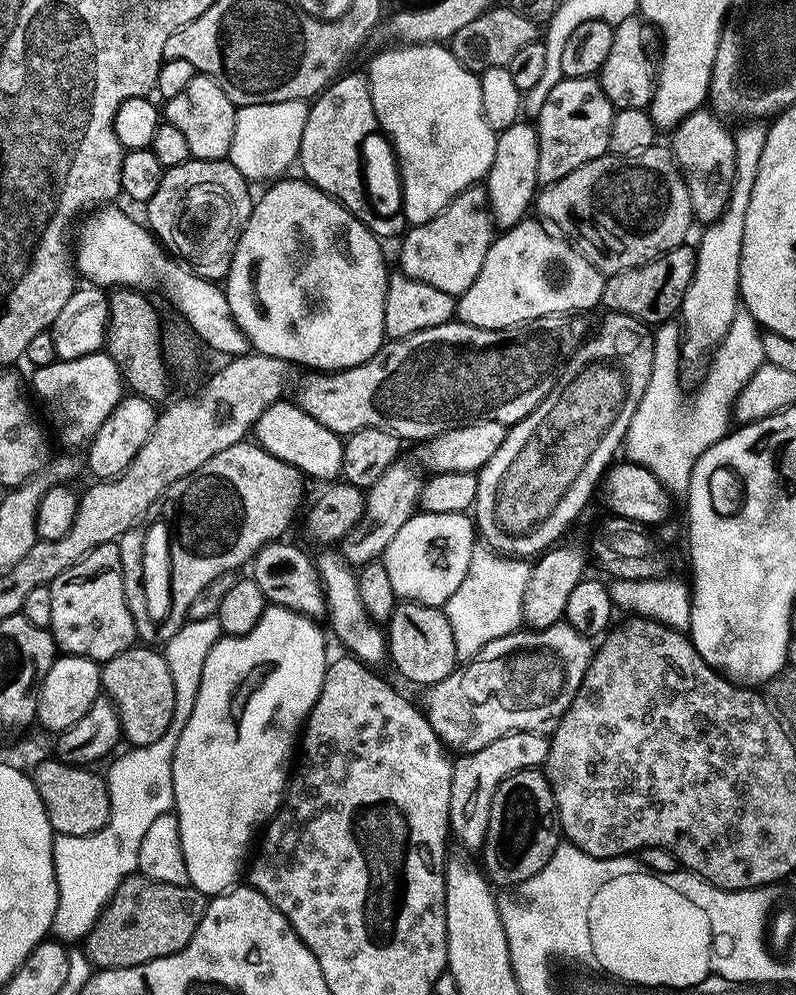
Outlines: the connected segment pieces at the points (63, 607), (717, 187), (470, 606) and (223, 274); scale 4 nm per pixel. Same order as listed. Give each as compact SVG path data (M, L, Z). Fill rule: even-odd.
M118 543L99 544L87 558L78 561L50 585L53 598L50 631L63 655L107 662L137 643L136 620L128 605L124 577L126 571L120 560Z
M701 110L688 116L671 135L673 157L687 182L695 223L701 226L718 222L727 210L737 174L735 135L728 132L722 123L715 113L712 115L708 110Z
M477 550L472 556L466 582L446 605L448 621L458 650L458 661L471 662L481 655L487 644L500 636L500 624L508 634L521 631L524 615L524 593L528 591L530 568L523 559L501 558L492 550ZM496 608L504 617L496 621Z
M187 160L182 166L169 168L160 176L156 193L146 204L147 227L177 261L191 268L195 276L213 282L227 281L236 252L232 226L242 226L232 224L232 222L247 222L248 224L252 217L254 195L252 196L248 188L251 188L250 181L228 160Z

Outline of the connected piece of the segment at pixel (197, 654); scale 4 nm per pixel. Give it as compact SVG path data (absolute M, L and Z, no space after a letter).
M218 617L208 620L189 621L172 640L165 643L163 654L166 658L170 674L174 677L175 686L175 710L171 720L170 730L167 734L146 748L132 748L131 751L122 755L106 771L108 781L108 793L111 796L111 818L101 831L90 836L59 836L53 841L52 856L55 860L56 881L59 886L59 908L53 924L53 937L66 946L85 940L96 928L97 922L103 916L104 909L111 903L113 897L119 892L124 881L131 879L138 871L140 864L141 844L154 826L158 818L169 815L176 806L174 794L173 760L177 752L178 742L181 741L182 731L186 723L193 716L194 702L198 690L201 688L202 673L205 669L210 650L224 638L223 628Z

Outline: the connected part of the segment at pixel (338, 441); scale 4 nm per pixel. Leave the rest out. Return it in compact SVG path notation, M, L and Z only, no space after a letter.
M283 399L270 406L266 414L258 418L254 440L271 456L293 464L305 477L312 479L313 476L316 480L328 480L324 482L336 482L341 479L344 471L345 441L338 434L326 430L322 422L310 418L310 414L306 414L306 410L302 410L295 402Z

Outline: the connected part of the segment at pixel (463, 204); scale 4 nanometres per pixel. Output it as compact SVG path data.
M477 186L466 190L445 212L438 214L438 218L415 225L403 237L404 249L400 252L399 271L442 294L455 298L464 296L466 290L478 282L486 254L494 243L494 217L491 210L487 187Z

